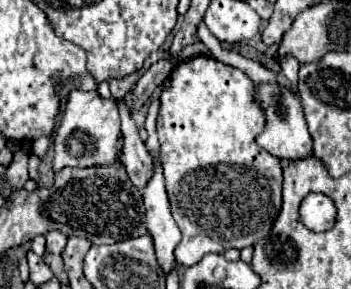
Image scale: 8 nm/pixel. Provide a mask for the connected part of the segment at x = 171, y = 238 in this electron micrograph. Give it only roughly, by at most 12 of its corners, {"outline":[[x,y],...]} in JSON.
{"outline":[[162,167],[142,193],[148,233],[164,273],[178,265],[180,229],[170,213]]}

